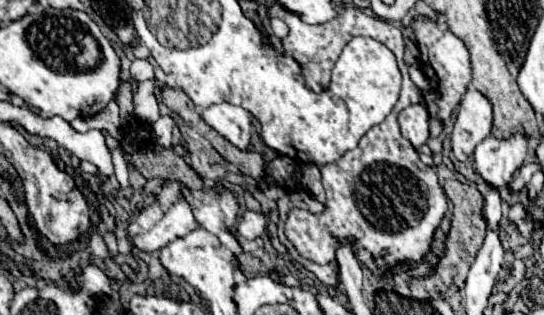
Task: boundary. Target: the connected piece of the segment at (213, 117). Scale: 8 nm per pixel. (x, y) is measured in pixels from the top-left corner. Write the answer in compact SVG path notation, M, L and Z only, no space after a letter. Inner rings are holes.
M228 102L212 104L202 112L202 118L228 142L236 148L246 150L252 138L252 122L250 112L242 106L234 106Z

